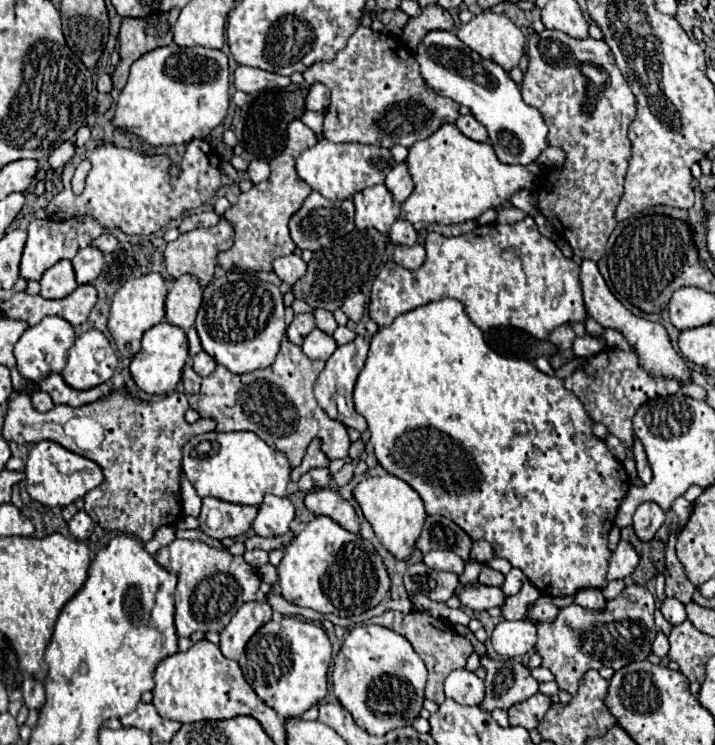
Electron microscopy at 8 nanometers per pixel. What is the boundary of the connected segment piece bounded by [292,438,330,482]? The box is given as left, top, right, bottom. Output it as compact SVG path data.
M314 438L314 440L308 444L308 448L306 448L306 454L304 454L304 458L302 458L302 464L296 466L296 468L292 468L292 480L298 482L300 476L306 474L308 470L312 470L312 468L326 468L328 464L330 464L330 458L322 452L322 448L320 448L320 438Z

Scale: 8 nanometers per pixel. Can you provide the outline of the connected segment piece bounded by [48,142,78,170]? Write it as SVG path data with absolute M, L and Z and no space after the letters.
M64 142L64 144L60 144L60 146L50 154L50 158L48 158L50 168L56 170L56 168L64 166L64 164L74 156L76 150L78 150L78 146L76 146L74 142Z

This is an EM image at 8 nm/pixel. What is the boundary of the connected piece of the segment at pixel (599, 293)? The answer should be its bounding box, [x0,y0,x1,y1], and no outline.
[580,260,692,382]

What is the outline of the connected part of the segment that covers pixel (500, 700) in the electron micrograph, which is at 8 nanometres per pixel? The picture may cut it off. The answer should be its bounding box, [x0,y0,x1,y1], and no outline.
[480,656,538,712]

